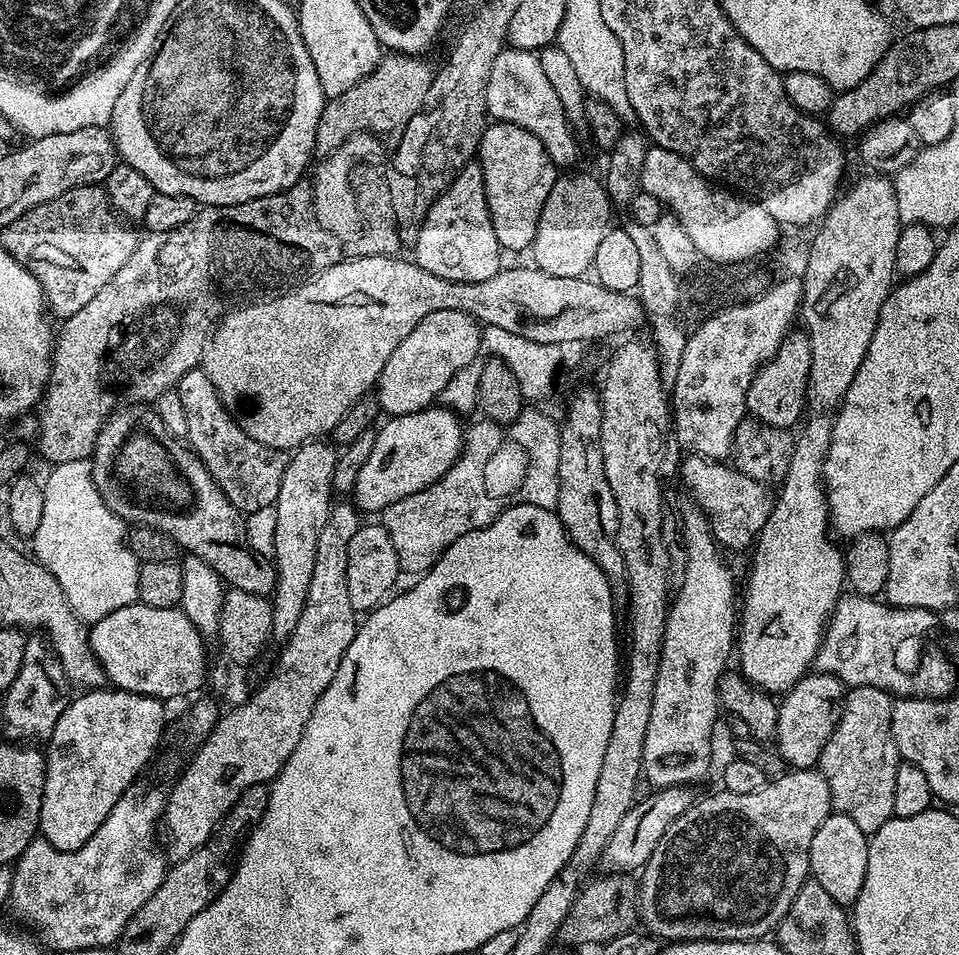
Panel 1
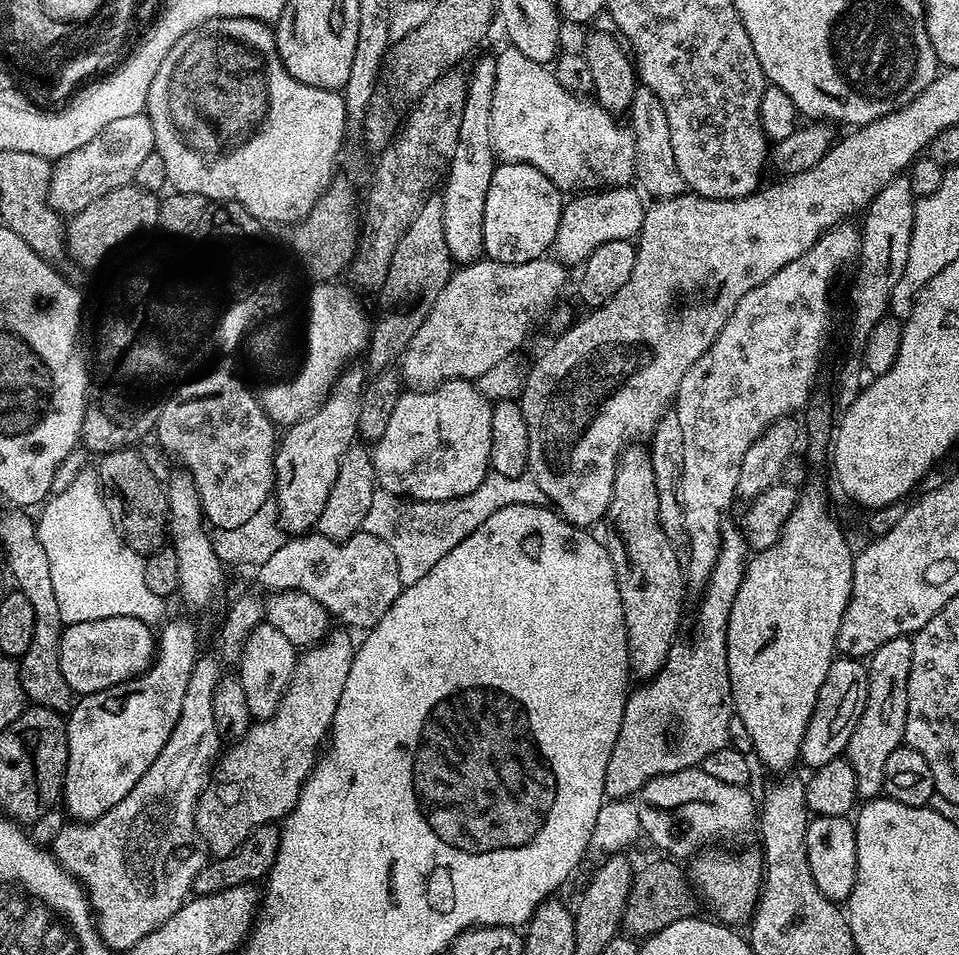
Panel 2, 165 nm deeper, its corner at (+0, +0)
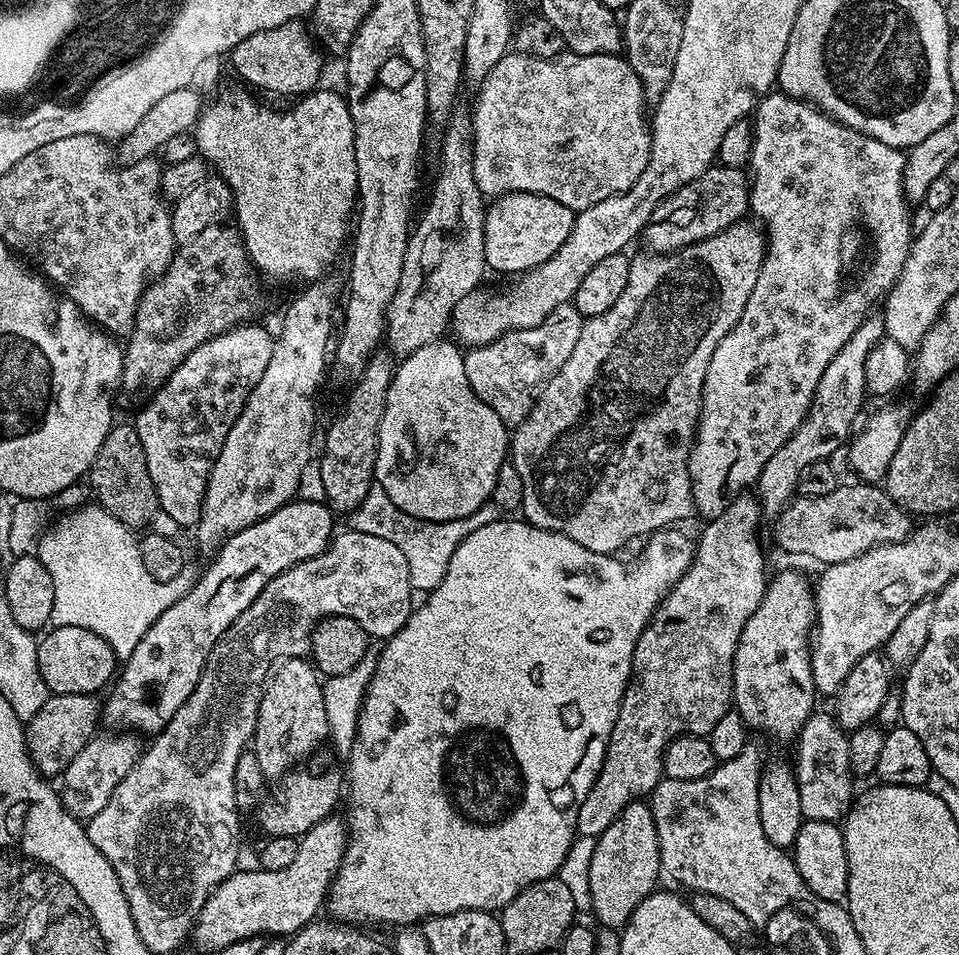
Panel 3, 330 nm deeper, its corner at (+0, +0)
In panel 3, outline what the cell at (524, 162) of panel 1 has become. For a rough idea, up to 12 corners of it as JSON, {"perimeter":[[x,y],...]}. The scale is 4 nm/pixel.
{"perimeter":[[542,194],[497,196],[484,262],[519,274],[570,238],[571,208]]}

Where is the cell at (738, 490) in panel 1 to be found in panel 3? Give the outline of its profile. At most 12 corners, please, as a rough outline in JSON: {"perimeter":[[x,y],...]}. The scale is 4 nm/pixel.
{"perimeter":[[872,482],[797,495],[776,544],[820,566],[905,540],[914,520]]}

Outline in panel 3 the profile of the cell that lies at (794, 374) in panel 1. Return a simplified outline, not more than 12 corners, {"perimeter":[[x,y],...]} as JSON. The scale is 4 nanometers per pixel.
{"perimeter":[[737,495],[634,646],[604,765],[601,836],[664,776],[675,736],[733,707],[766,587],[762,509]]}

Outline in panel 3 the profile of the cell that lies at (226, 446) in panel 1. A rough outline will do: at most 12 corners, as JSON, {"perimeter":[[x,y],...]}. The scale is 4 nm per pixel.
{"perimeter":[[276,341],[198,346],[134,426],[159,511],[200,521],[212,464]]}

